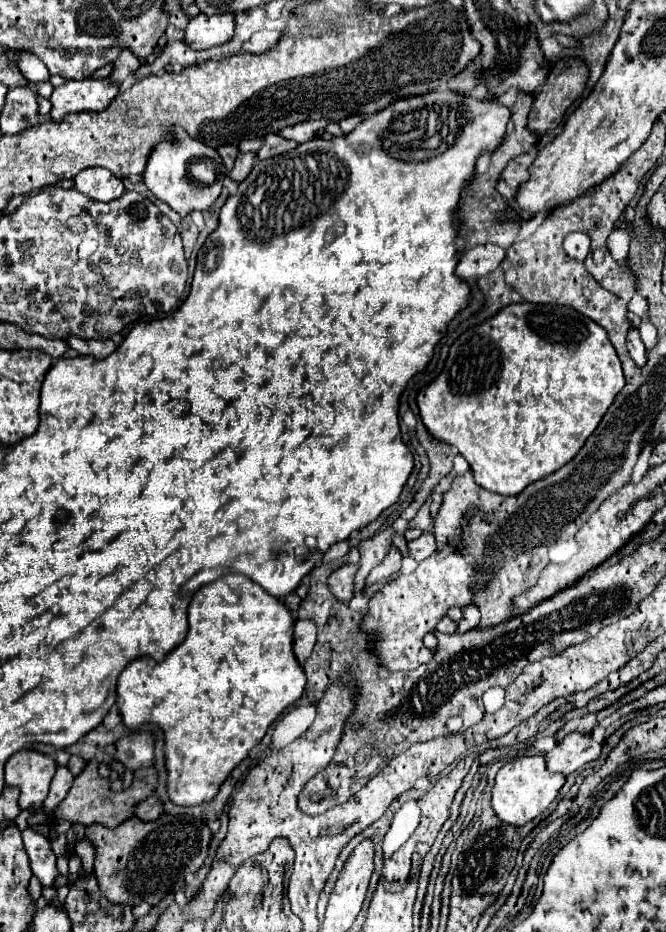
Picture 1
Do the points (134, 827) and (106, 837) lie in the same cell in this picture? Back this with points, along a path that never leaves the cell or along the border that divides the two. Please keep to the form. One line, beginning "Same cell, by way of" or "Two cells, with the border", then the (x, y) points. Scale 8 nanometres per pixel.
Same cell, by way of (125, 842)

